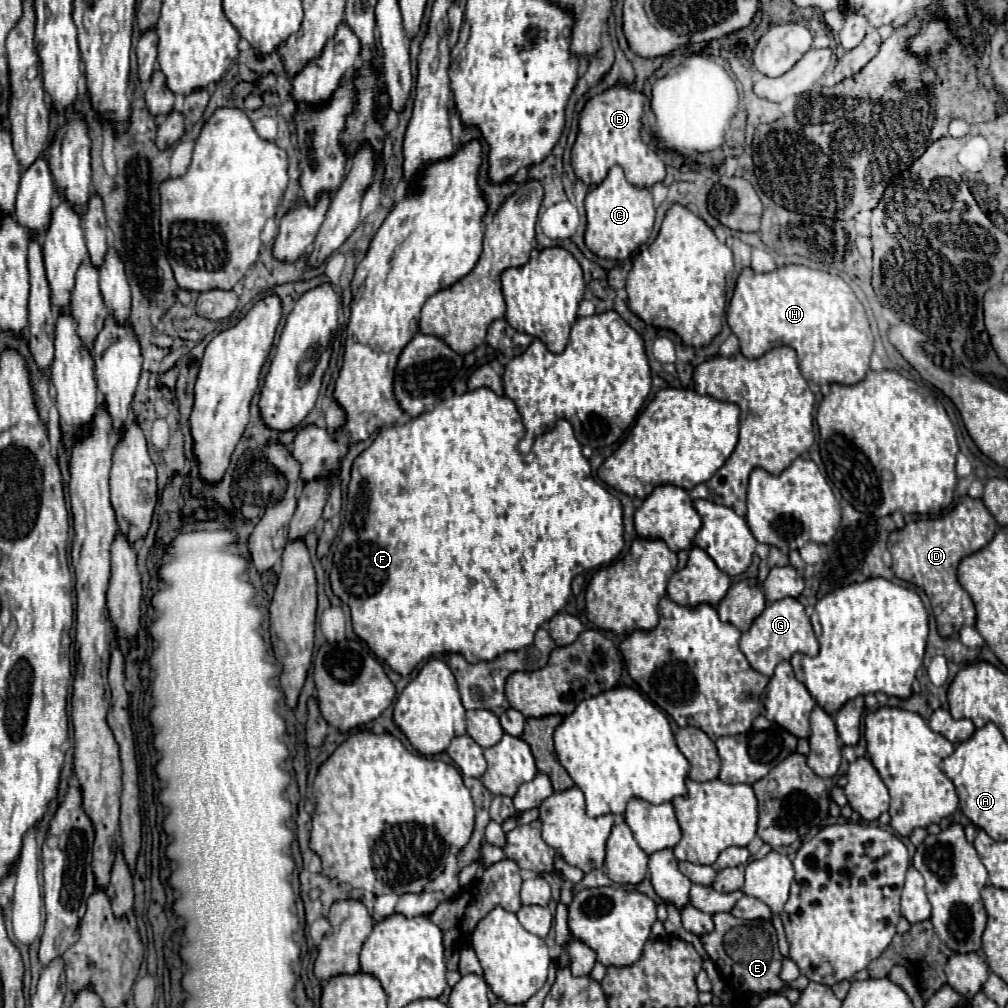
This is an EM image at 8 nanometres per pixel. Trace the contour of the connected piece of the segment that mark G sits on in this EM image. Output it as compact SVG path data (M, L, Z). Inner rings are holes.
M782 598L778 602L770 602L766 610L752 622L750 630L746 630L740 638L740 650L748 658L754 670L772 676L774 668L782 660L790 660L794 652L802 652L808 656L818 654L818 640L814 636L810 618L804 612L804 606L798 598Z

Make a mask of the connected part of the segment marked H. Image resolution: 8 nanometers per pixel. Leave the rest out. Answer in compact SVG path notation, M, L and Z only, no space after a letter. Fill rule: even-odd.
M800 264L780 266L764 274L758 274L752 268L744 268L736 282L726 318L732 332L738 336L740 352L746 358L758 358L776 346L792 346L798 352L800 372L808 382L814 380L816 384L856 384L870 370L868 364L874 346L870 322L866 318L864 306L854 296L852 288L836 274Z

